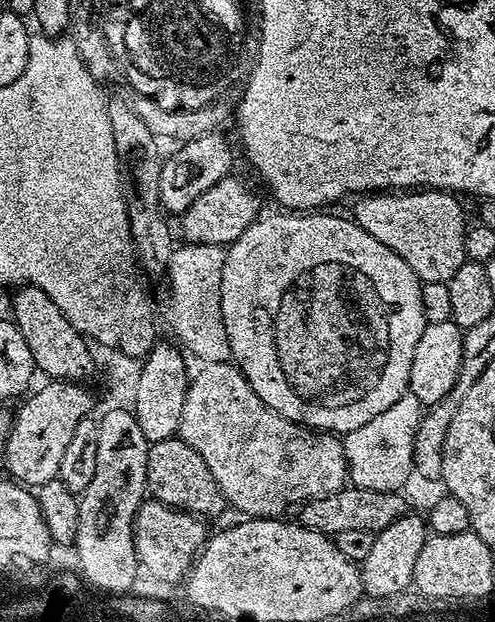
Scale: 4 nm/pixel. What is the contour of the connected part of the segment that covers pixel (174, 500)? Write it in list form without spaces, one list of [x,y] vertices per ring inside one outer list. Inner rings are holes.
[[[178,437],[157,441],[148,446],[147,491],[152,500],[198,517],[219,515],[223,507],[228,506],[213,473],[209,473],[209,465],[201,461],[201,453],[197,453],[197,449],[193,449],[185,440]]]

